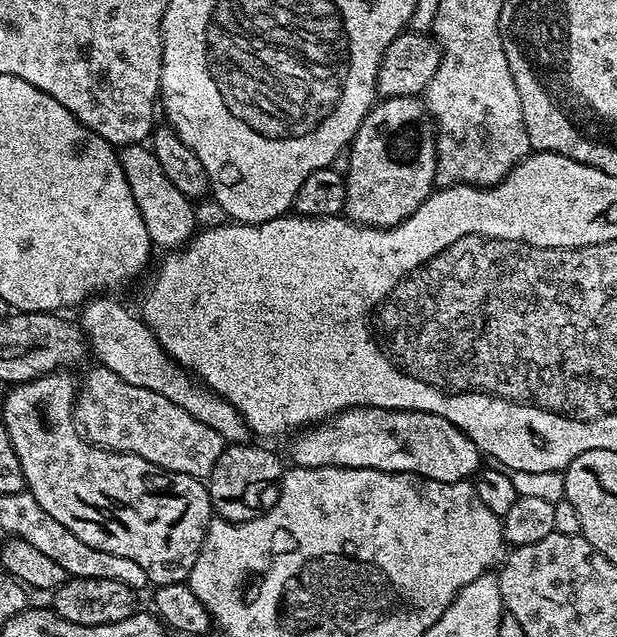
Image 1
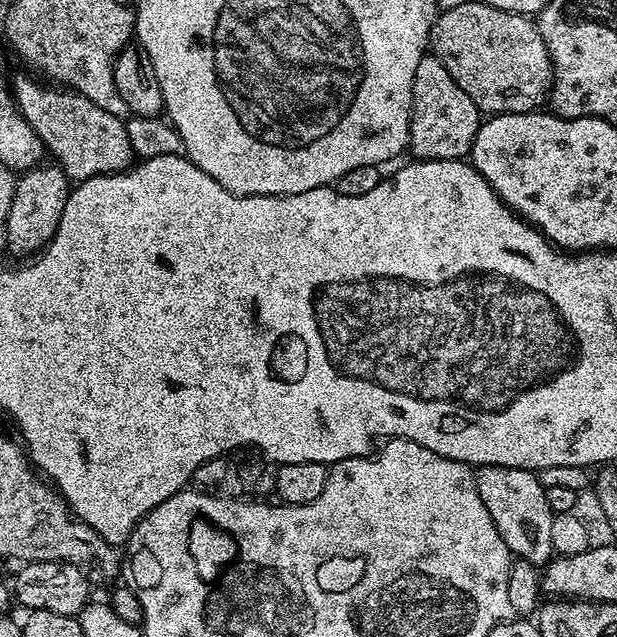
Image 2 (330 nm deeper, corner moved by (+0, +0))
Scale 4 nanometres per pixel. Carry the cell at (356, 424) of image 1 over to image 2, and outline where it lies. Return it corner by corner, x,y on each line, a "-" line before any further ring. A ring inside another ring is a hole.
479,466
474,475
482,503
490,510
490,518
494,518
494,526
498,526
498,534
502,534
502,542
506,542
513,557
537,566
553,559
551,522
554,515
539,475
527,468
510,466

